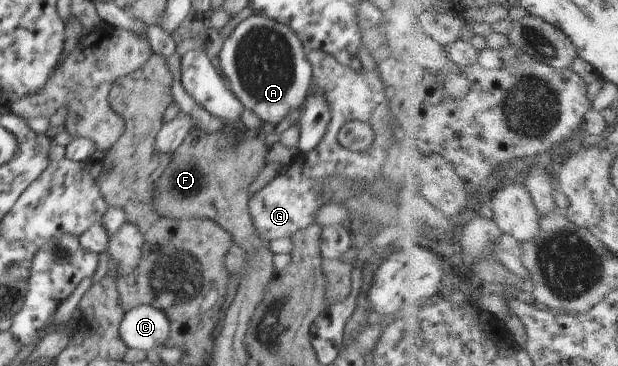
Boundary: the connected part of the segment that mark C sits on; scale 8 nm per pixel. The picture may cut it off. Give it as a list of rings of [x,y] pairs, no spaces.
[[[153,304],[136,305],[125,310],[119,327],[121,340],[128,348],[151,350],[168,346],[171,325],[168,315]]]

